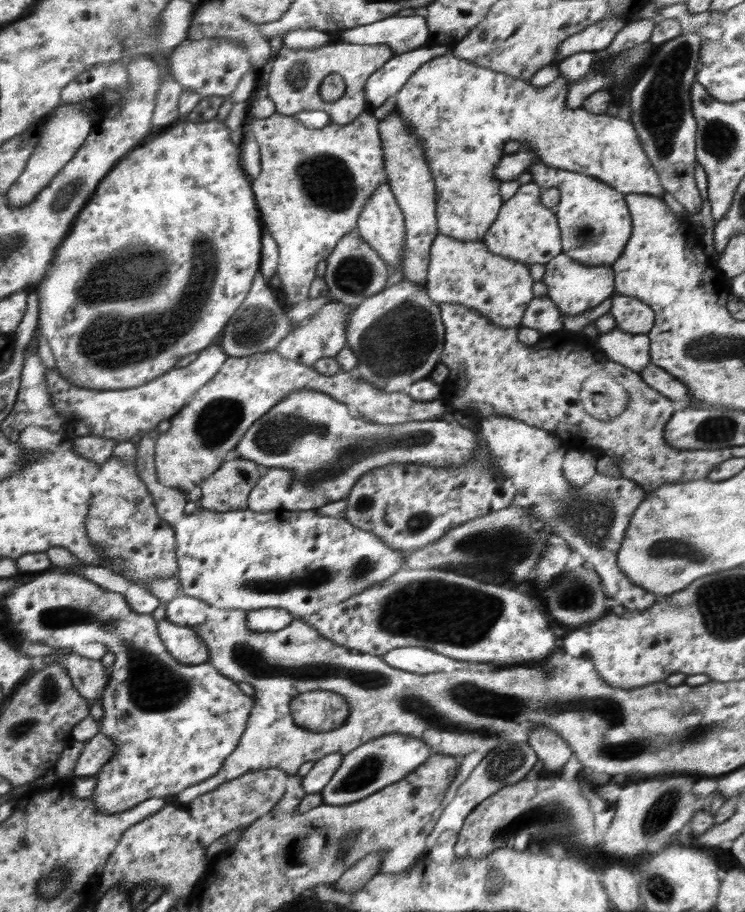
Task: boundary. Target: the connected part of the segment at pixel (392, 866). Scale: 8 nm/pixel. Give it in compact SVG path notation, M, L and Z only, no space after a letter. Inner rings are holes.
M423 830L408 837L402 844L381 852L381 867L378 873L403 873L426 854L426 837Z

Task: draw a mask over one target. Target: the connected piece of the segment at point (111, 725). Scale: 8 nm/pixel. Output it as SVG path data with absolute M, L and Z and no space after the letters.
M49 569L33 574L33 577L29 581L26 581L7 592L6 596L1 599L1 604L2 608L5 610L5 628L10 637L16 638L14 641L42 642L42 644L46 644L49 648L52 646L52 648L63 648L65 650L89 642L99 642L107 645L107 652L114 653L115 658L112 669L110 670L110 679L101 699L104 714L101 719L102 725L100 726L99 732L106 735L111 741L114 741L117 744L117 754L105 764L105 767L102 768L100 773L95 775L97 778L97 785L94 792L91 794L90 799L95 801L95 807L100 811L108 814L124 812L130 810L132 807L138 806L138 804L148 799L160 798L166 795L174 796L193 784L198 784L202 780L215 776L216 772L220 771L220 768L222 768L226 758L228 758L236 748L236 745L249 722L249 716L252 707L254 706L254 699L251 696L244 694L244 691L240 690L238 682L234 679L220 674L209 661L202 664L187 665L176 660L166 650L163 640L159 637L159 623L156 623L156 620L154 620L150 614L136 614L130 606L128 606L124 596L119 592L109 591L86 579L84 576L78 576L76 573L71 573L70 571Z

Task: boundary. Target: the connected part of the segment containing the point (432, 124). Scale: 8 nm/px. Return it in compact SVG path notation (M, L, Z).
M452 52L447 55L442 55L425 64L422 64L411 76L408 78L408 82L394 95L396 98L397 112L403 120L407 121L407 126L412 133L422 139L422 147L424 158L429 163L430 172L432 173L435 189L437 192L436 203L436 216L437 216L437 229L440 235L450 236L456 240L462 241L480 241L484 234L486 234L489 228L492 226L494 220L498 216L500 207L503 200L500 196L501 181L493 177L494 167L500 162L500 159L506 154L504 152L504 146L510 141L516 141L524 144L524 147L532 149L538 156L539 160L544 164L555 169L564 169L572 172L580 172L585 175L595 177L606 184L609 184L612 188L615 188L623 195L637 194L637 195L655 195L656 197L662 197L666 191L660 184L657 170L650 164L647 154L640 145L640 138L636 133L633 124L629 121L620 119L618 116L613 117L607 114L600 115L592 112L588 112L586 109L580 108L567 108L565 100L570 88L570 84L567 84L566 79L562 76L558 76L554 82L550 83L546 87L536 88L532 87L530 83L520 80L518 78L503 74L502 72L494 72L488 70L488 68L480 68L476 64L461 60L457 56L454 56Z

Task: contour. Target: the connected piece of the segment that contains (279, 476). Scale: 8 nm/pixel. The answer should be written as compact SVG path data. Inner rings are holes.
M287 468L263 470L258 483L250 492L248 509L256 513L271 513L281 508L292 478L293 472Z

